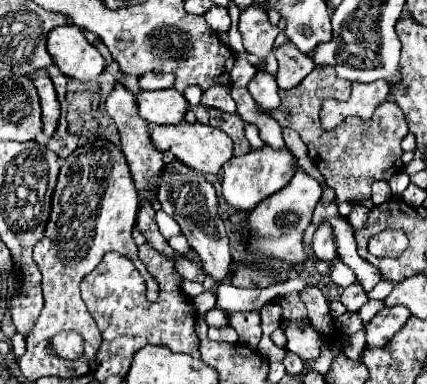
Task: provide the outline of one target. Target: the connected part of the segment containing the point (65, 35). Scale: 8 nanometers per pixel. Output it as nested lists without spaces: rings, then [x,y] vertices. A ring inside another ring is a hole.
[[[60,25],[48,33],[46,49],[60,71],[78,81],[96,79],[104,71],[104,57],[90,45],[76,25]]]

